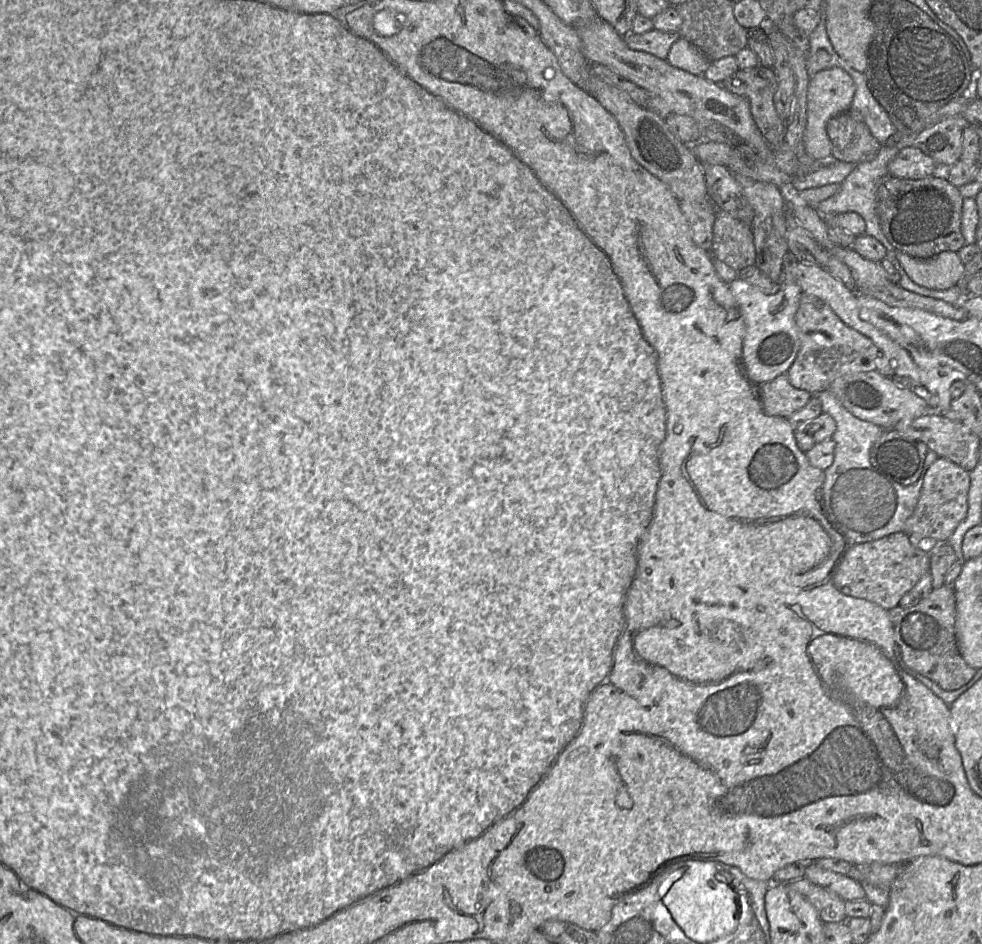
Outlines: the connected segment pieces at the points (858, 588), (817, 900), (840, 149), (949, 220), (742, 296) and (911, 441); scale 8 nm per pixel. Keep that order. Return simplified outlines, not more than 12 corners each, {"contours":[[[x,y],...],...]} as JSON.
{"contours":[[[904,532],[849,545],[832,573],[890,610],[929,571]],[[804,876],[787,884],[823,923],[847,922],[845,901]],[[852,109],[826,131],[836,161],[858,164],[881,146]],[[888,175],[884,236],[928,259],[958,252],[964,197],[946,179]],[[796,258],[776,293],[728,284],[745,322],[742,363],[765,384],[799,351]],[[884,430],[871,462],[904,486],[920,477],[928,446]]]}

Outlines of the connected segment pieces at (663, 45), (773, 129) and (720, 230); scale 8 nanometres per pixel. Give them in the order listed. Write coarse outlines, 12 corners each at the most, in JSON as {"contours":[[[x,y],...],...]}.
{"contours":[[[655,29],[623,37],[631,50],[666,60],[680,35]],[[773,68],[738,69],[721,85],[748,100],[764,139],[781,148]],[[717,210],[710,254],[737,272],[755,265],[749,225]]]}

